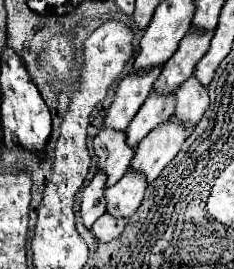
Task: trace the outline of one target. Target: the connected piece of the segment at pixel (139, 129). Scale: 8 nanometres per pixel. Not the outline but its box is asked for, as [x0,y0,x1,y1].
[127,90,175,146]

